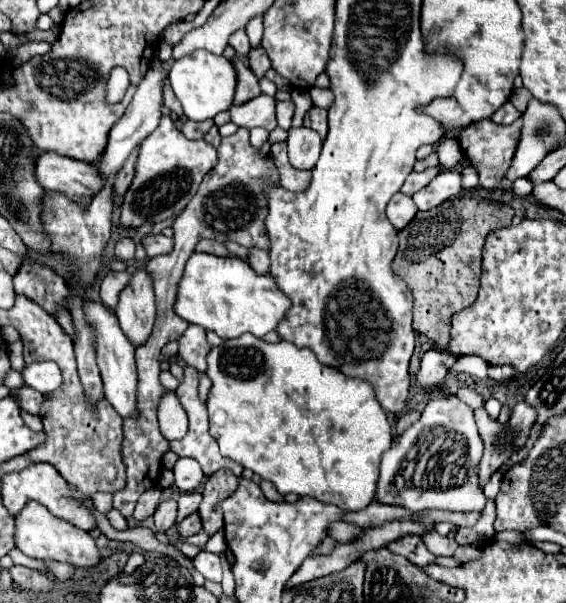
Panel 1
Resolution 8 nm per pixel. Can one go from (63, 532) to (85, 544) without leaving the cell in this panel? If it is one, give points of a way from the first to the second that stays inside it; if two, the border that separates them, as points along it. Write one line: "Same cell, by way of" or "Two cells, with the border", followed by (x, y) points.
Same cell, by way of (71, 542)

